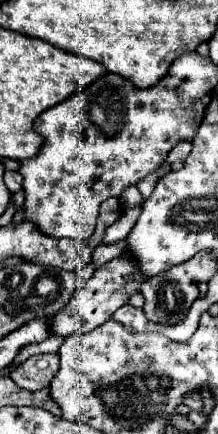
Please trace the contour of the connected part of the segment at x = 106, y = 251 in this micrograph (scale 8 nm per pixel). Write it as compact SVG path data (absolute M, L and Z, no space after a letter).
M122 240L122 242L116 242L116 244L100 244L100 246L94 250L94 256L92 256L94 268L100 268L102 264L118 258L122 248L124 248L124 240Z

